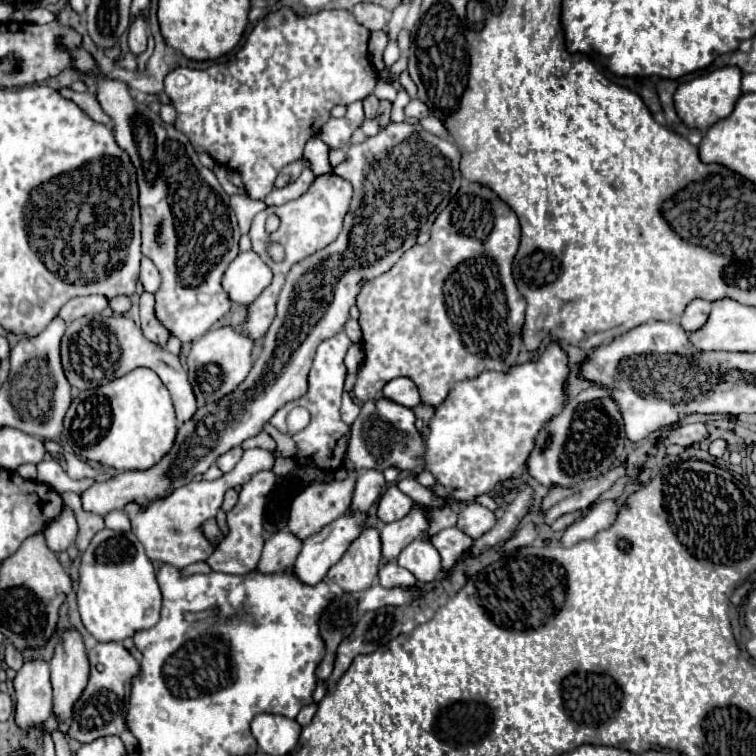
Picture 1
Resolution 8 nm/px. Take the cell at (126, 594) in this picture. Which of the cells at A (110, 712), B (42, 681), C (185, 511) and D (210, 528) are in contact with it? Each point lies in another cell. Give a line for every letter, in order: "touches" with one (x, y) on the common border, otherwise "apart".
A: touches (108, 641)
B: apart
C: touches (141, 544)
D: apart

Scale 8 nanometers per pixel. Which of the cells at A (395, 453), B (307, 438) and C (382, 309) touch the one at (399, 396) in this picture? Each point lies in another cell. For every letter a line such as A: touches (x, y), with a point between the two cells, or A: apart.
A: touches (396, 402)
B: apart
C: touches (410, 379)

